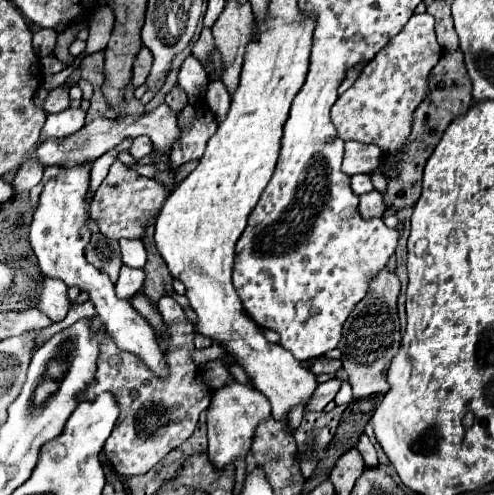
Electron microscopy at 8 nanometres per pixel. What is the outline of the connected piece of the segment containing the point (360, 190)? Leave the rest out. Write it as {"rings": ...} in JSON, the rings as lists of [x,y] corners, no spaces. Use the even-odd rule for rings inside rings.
{"rings":[[[353,175],[351,177],[351,189],[355,195],[363,195],[373,191],[373,183],[371,183],[371,175]]]}

